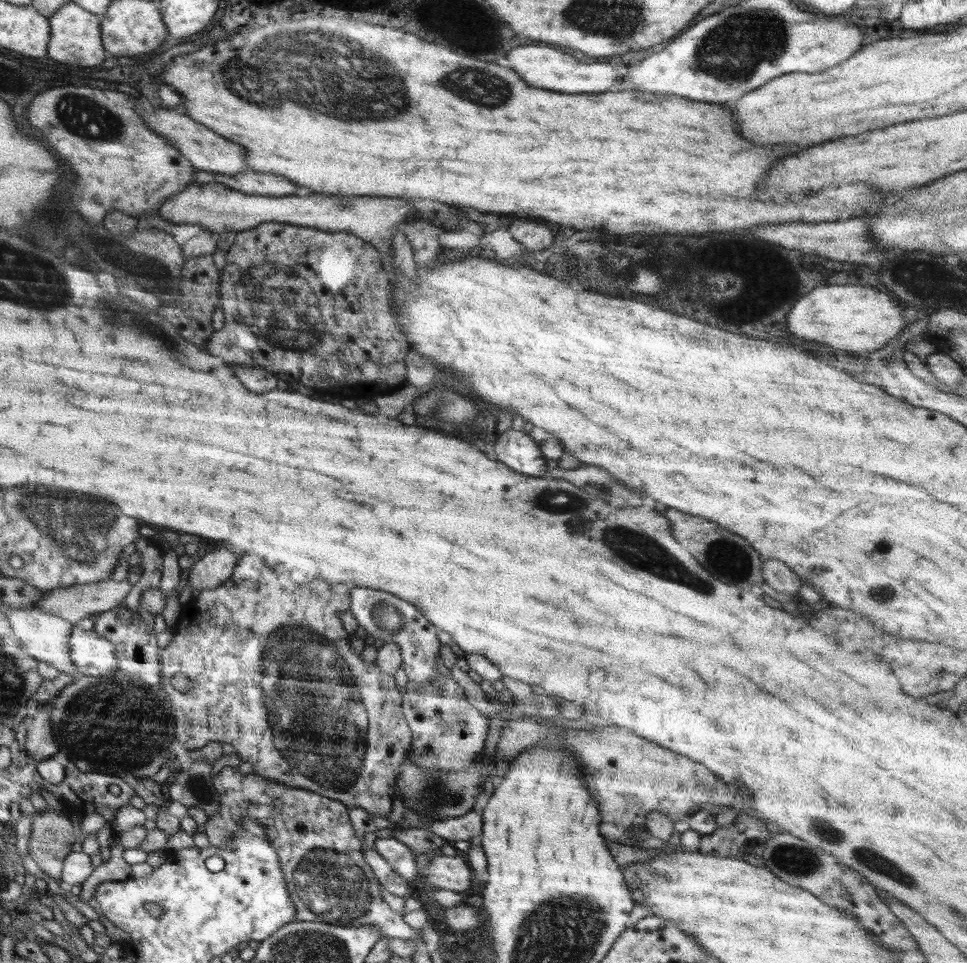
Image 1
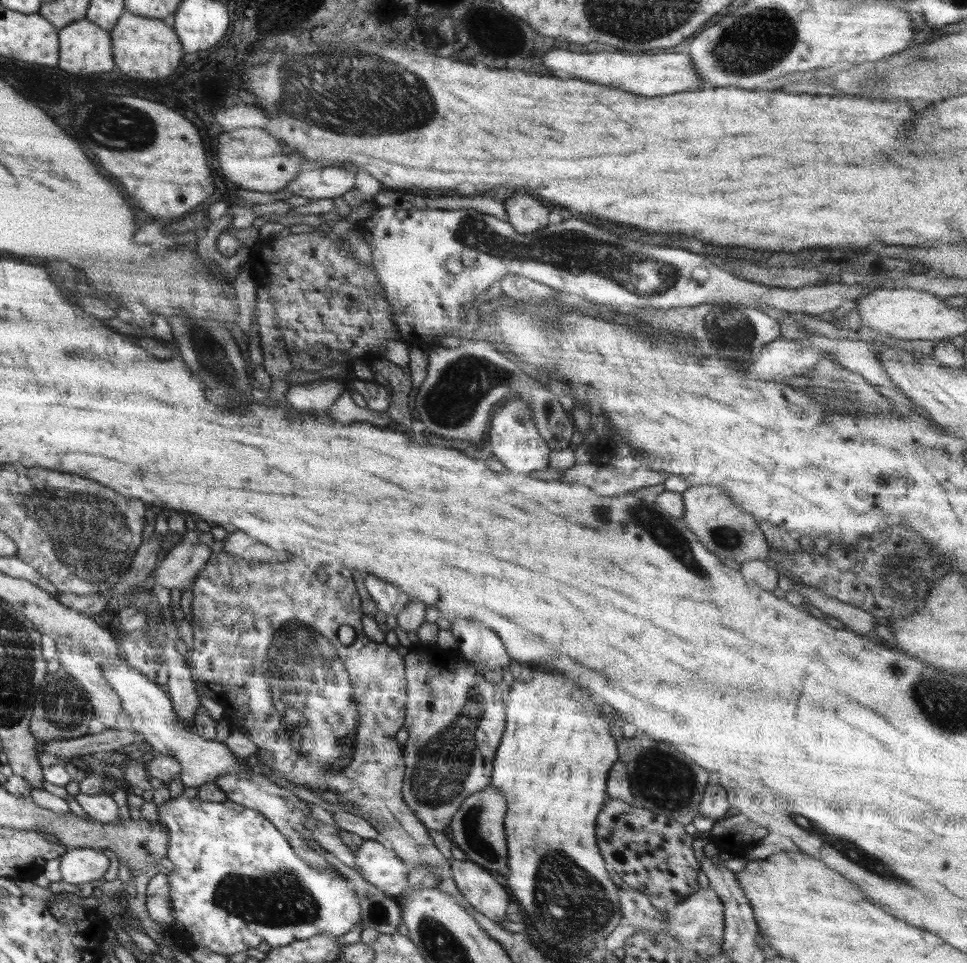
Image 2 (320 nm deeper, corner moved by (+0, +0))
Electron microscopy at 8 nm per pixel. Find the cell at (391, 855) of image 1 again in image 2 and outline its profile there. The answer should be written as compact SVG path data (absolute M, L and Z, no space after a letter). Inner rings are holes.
M365 840L356 850L355 870L388 897L399 897L407 886L410 868L396 851L379 840Z

